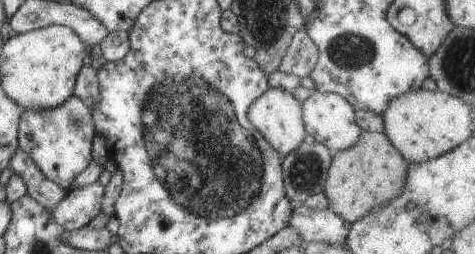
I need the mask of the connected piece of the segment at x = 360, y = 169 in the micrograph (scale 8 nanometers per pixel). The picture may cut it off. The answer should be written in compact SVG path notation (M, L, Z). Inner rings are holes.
M363 130L356 145L333 154L323 190L328 200L328 209L346 223L353 224L371 209L401 194L408 165L384 133L368 133Z

